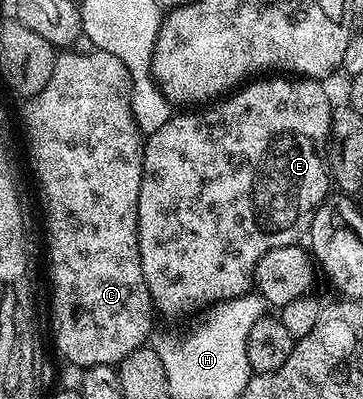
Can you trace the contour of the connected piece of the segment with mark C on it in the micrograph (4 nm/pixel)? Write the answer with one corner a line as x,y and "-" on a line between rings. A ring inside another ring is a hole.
64,50
57,55
50,82
46,82
46,86
37,96
27,97
23,104
24,132
28,135
32,168
40,179
40,188
44,191
45,202
48,203
48,276
52,279
52,296
56,299
56,348
70,363
77,364
80,370
103,364
119,365
120,361
126,358
126,354
149,343
153,335
152,312
154,313
138,250
138,190
142,186
145,141
132,113
132,75
130,70
126,70
126,66
122,66
119,58
114,58
114,54
95,50
87,55
79,55
71,50

